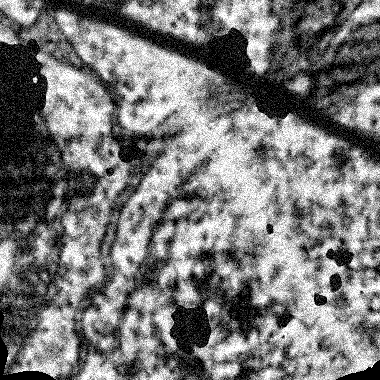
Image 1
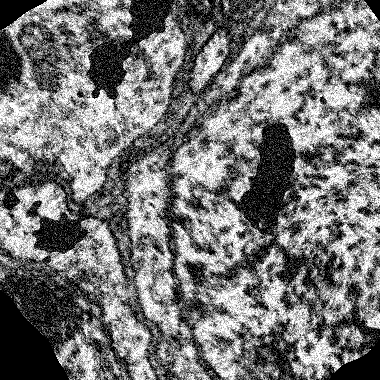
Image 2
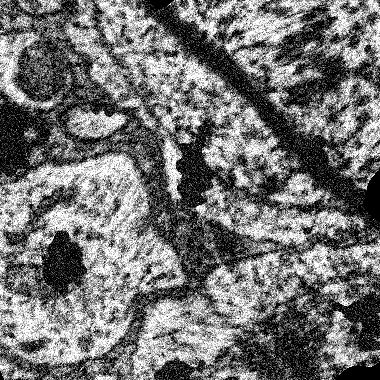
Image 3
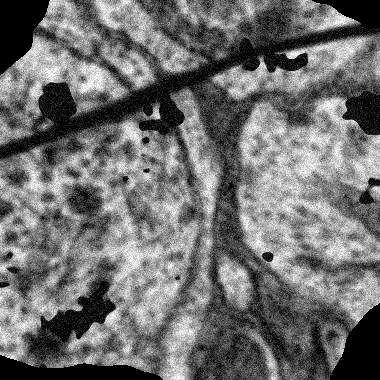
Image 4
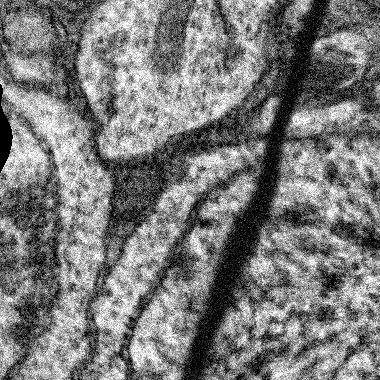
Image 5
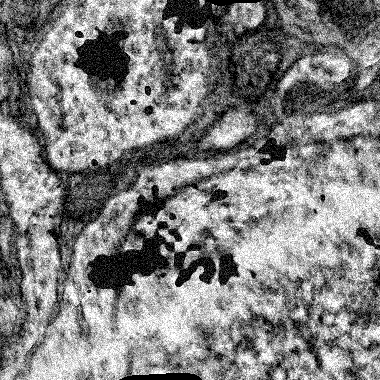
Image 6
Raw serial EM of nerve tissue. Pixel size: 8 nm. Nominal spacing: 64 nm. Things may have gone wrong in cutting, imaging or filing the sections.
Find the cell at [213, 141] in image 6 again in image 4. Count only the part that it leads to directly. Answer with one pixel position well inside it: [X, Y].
[233, 279]

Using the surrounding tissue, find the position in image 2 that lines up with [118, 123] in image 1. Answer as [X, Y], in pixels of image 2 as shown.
[75, 195]

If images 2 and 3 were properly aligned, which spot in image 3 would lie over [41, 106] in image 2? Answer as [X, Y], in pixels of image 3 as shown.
[80, 300]

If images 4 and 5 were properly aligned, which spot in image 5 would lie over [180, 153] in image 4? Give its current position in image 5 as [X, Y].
[209, 199]

